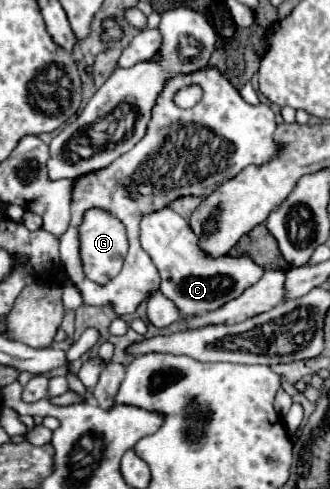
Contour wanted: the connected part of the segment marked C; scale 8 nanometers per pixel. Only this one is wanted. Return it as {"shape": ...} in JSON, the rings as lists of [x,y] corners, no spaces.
{"shape":[[[171,207],[143,217],[141,247],[149,253],[149,257],[153,259],[161,273],[159,289],[163,291],[165,297],[175,301],[183,315],[211,313],[219,309],[227,301],[239,297],[243,289],[255,285],[255,281],[259,281],[259,277],[263,277],[265,273],[265,269],[257,265],[249,255],[211,257],[209,253],[203,253],[203,249],[199,247],[199,239],[195,237],[191,227]]]}

